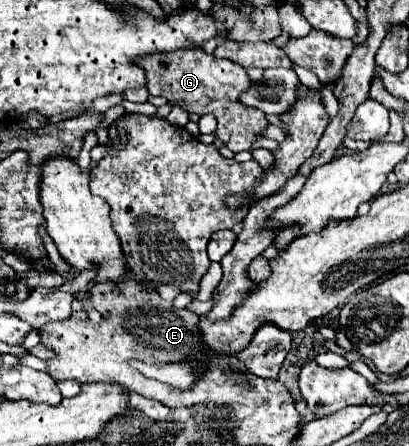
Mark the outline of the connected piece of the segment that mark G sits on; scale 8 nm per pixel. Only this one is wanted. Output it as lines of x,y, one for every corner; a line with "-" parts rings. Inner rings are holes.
200,49
174,51
166,55
146,55
140,57
136,63
148,75
146,87
150,95
162,95
172,105
184,107
186,111
194,111
198,115
212,113
218,119
216,137
222,139
230,151
234,153
250,151
252,143
264,137
262,133
270,125
266,115
260,113
258,109
248,109
246,105
240,105
240,93
252,87
252,79
248,77
244,67
228,59
218,59
214,55
208,55

